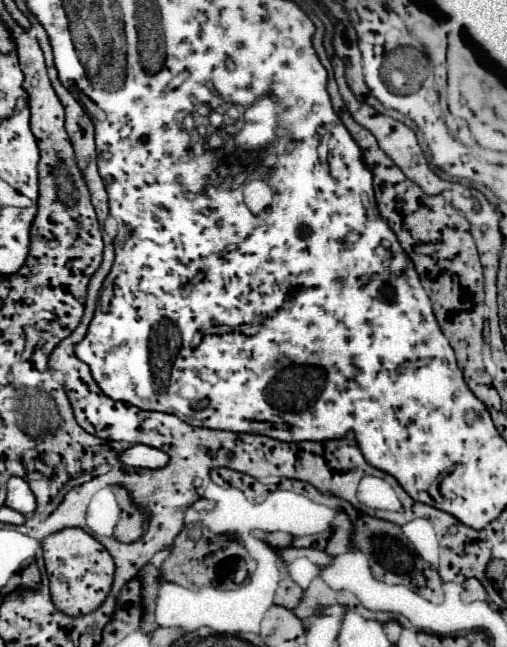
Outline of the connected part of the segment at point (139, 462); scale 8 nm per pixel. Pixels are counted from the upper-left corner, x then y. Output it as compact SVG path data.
M135 445L131 449L127 449L125 453L121 453L119 457L125 465L129 467L139 467L139 469L163 469L169 463L169 455L163 451L157 451L153 447L145 447L145 445Z

